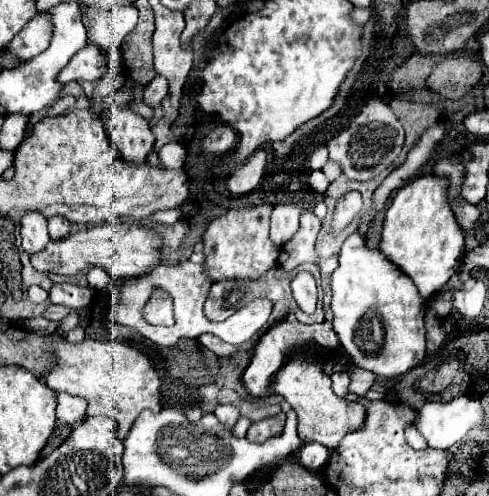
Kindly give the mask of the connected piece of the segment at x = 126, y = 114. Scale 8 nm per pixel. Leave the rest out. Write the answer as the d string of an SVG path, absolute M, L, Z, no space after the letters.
M127 105L115 107L103 117L107 131L111 127L109 137L117 157L125 159L127 163L145 163L155 143L155 135L151 133L147 119L129 111Z

